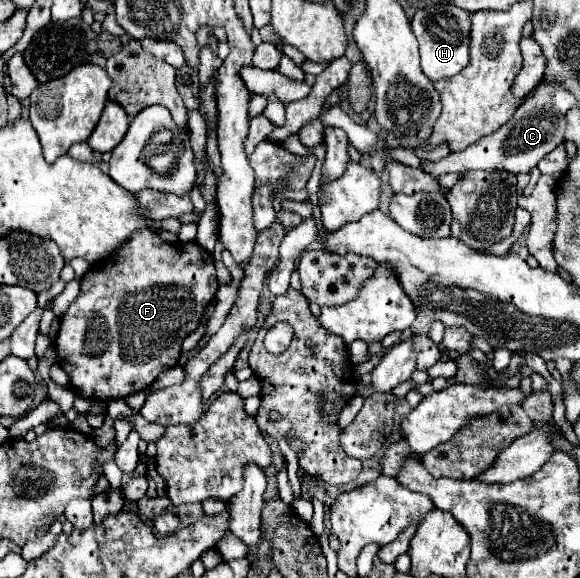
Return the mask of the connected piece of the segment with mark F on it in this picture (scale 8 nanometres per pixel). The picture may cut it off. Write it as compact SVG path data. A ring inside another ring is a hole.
M153 230L135 232L123 248L83 276L81 294L61 318L55 350L57 362L63 364L63 370L69 374L73 390L85 398L113 400L151 386L163 370L177 364L181 342L199 326L201 314L213 302L217 288L215 260L209 252L203 252L197 242L169 244Z

